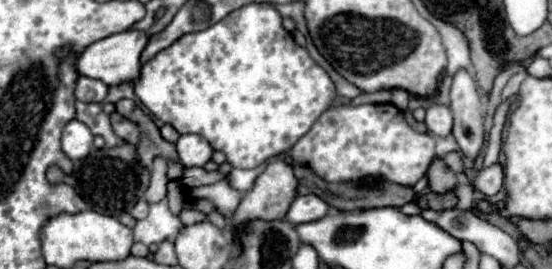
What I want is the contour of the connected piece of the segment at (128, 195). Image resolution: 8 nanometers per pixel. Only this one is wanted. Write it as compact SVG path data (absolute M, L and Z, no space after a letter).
M123 143L121 147L103 147L93 149L85 159L77 173L75 191L81 195L81 199L89 205L89 209L119 217L121 213L127 213L133 207L135 199L141 199L145 189L149 185L149 171L141 169L137 165L135 147L129 143Z

